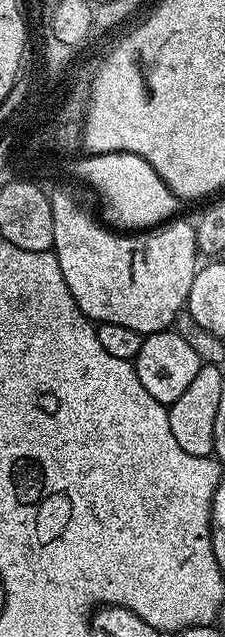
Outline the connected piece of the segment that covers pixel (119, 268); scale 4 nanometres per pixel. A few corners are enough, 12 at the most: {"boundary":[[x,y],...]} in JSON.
{"boundary":[[50,194],[53,250],[90,321],[162,333],[199,244],[171,219],[128,235]]}

